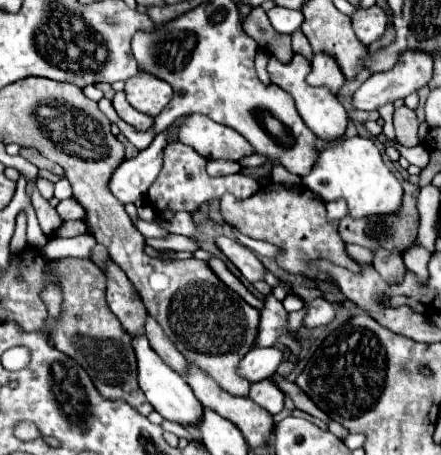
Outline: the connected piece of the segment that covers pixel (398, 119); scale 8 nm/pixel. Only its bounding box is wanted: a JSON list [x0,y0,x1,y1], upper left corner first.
[393,107,419,147]

